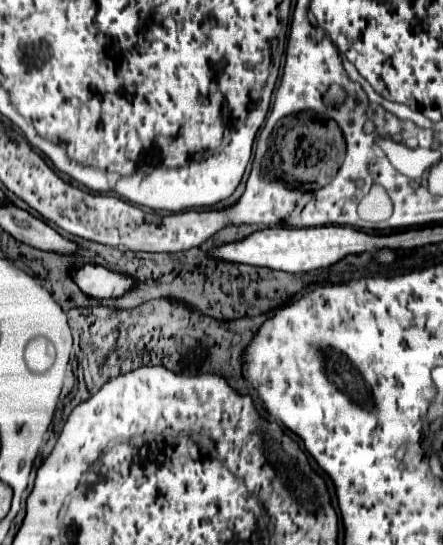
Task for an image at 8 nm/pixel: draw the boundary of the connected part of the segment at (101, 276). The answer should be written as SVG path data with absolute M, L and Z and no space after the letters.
M84 265L80 269L74 269L72 277L86 295L96 299L122 297L134 287L134 281L128 275L108 271L102 265Z

